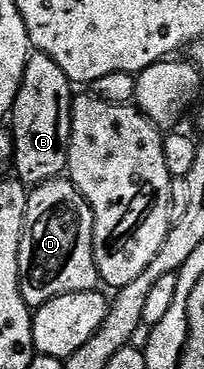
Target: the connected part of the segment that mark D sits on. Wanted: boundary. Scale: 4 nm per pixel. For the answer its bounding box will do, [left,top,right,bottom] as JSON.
[20,177,100,308]

